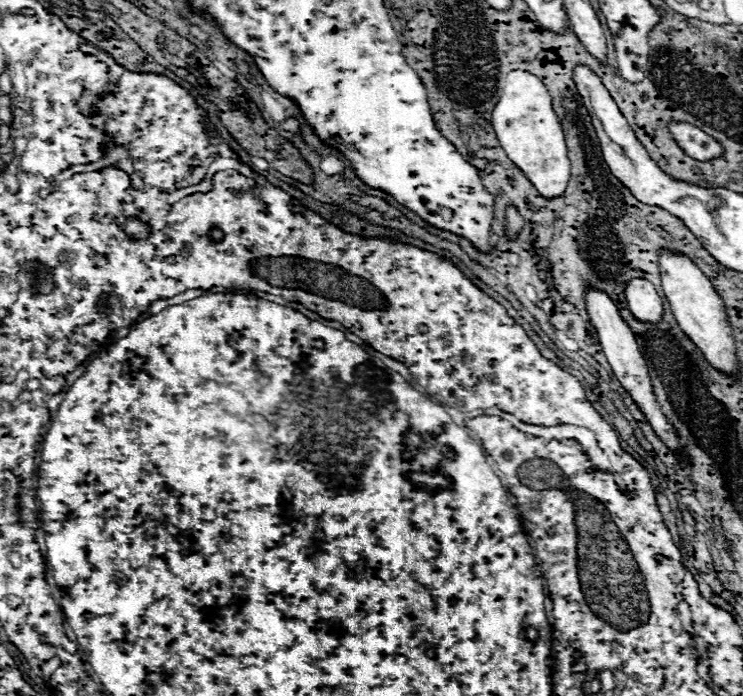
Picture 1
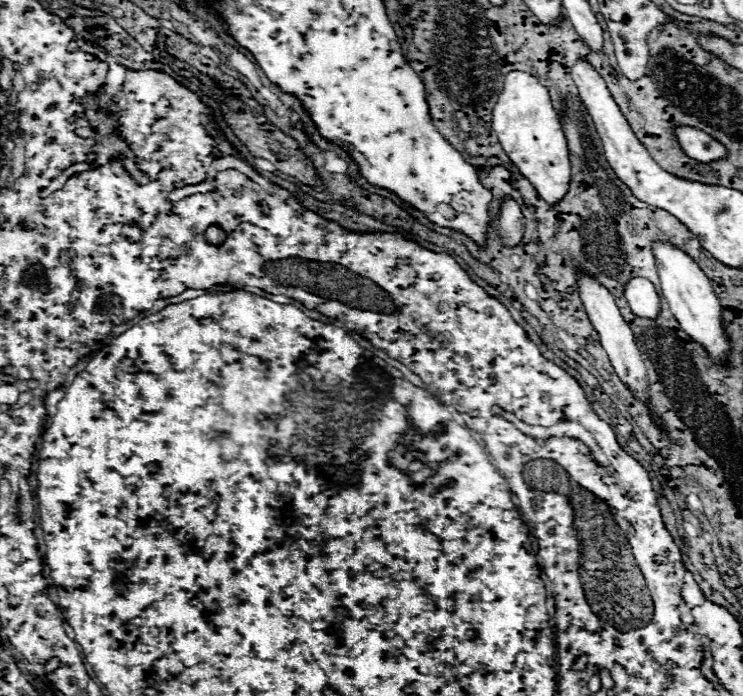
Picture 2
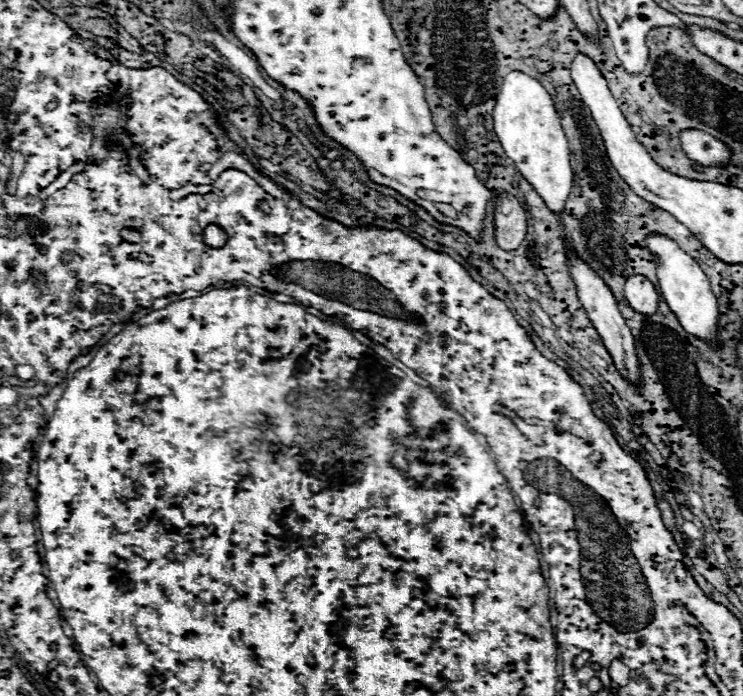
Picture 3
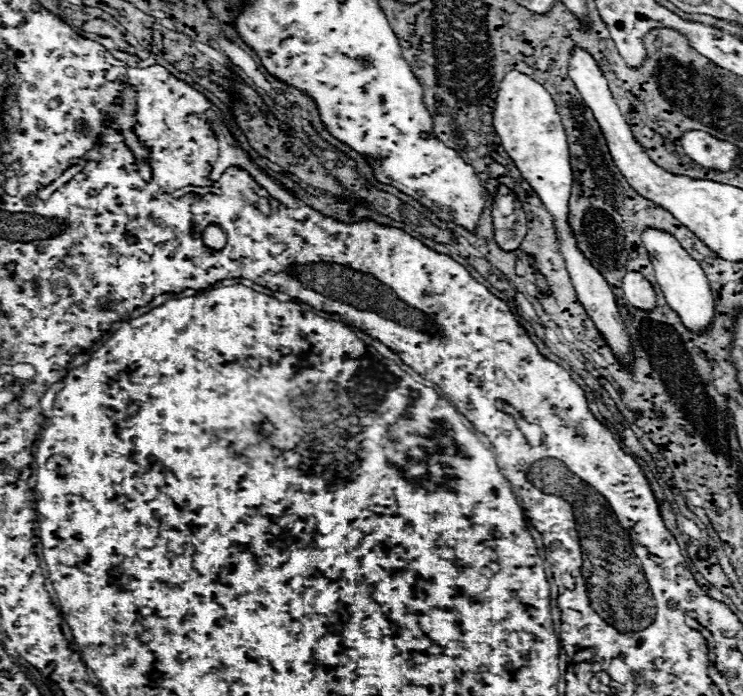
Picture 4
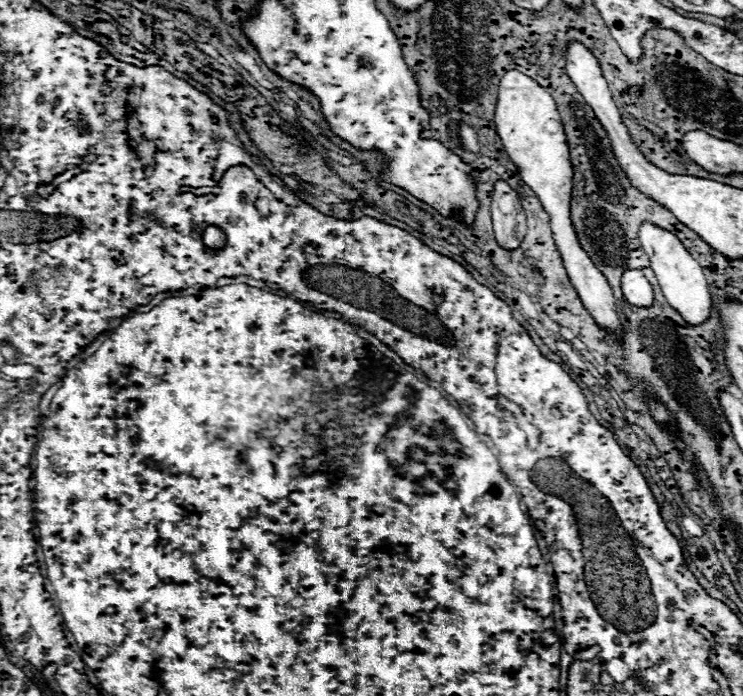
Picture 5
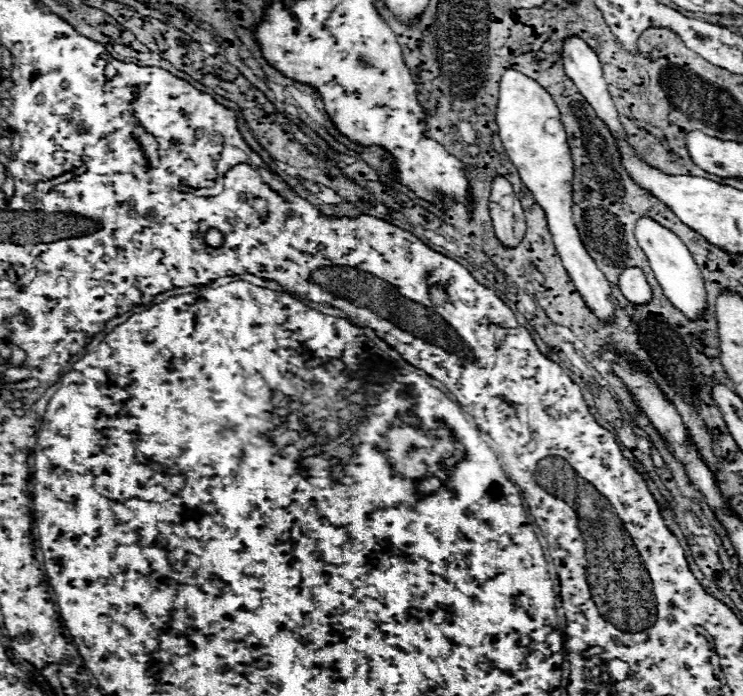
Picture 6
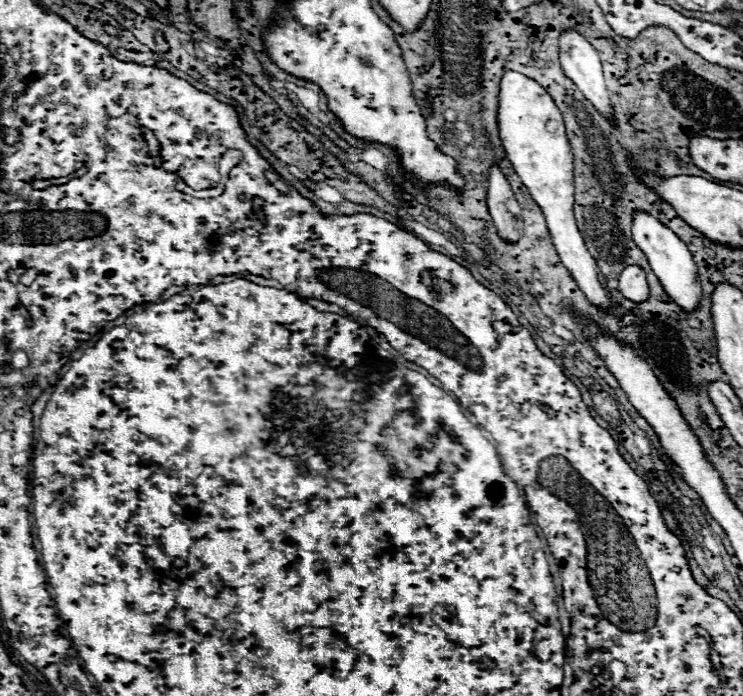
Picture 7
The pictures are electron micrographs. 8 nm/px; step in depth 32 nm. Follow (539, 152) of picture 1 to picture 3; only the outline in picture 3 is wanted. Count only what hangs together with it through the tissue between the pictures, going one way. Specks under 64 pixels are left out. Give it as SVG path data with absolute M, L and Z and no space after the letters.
M514 70L506 74L502 90L496 98L492 120L494 132L506 156L512 158L520 174L534 186L546 206L554 212L560 212L572 186L572 168L568 160L570 150L560 124L560 116L546 88L524 72Z

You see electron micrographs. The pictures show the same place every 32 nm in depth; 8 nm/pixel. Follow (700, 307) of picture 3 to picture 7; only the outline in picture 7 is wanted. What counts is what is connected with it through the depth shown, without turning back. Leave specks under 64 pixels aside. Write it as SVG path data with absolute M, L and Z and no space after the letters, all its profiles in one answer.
M638 212L632 224L632 238L638 244L638 248L642 248L642 252L646 254L652 272L658 276L664 292L670 296L670 300L674 300L674 304L678 304L684 312L694 312L696 308L700 308L700 300L702 300L702 284L698 280L698 266L692 260L690 250L686 248L686 244L664 224L660 224L654 216Z

